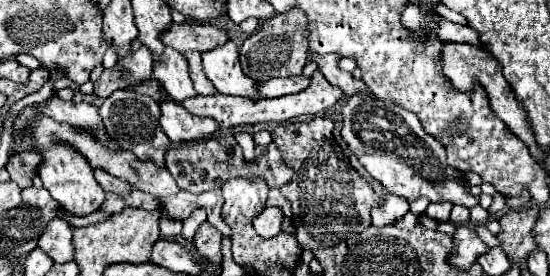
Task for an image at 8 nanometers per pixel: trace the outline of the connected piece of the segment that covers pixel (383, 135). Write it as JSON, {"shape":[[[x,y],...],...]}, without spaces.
{"shape":[[[373,94],[369,98],[343,98],[341,102],[341,136],[359,158],[361,166],[389,192],[395,192],[409,202],[429,198],[431,202],[451,202],[467,208],[479,202],[479,198],[469,194],[469,186],[459,178],[459,172],[447,164],[445,146],[423,130],[413,112],[395,102],[379,100]]]}

